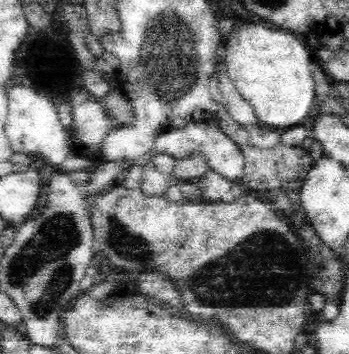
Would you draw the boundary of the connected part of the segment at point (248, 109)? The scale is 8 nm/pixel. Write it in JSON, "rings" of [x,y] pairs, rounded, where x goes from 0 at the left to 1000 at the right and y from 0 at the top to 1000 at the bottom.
{"rings":[[[630,153],[630,186],[625,186],[625,209],[619,209],[619,215],[630,215],[630,237],[625,237],[625,254],[630,254],[625,288],[630,288],[630,299],[648,305],[653,333],[665,345],[676,345],[682,356],[699,356],[699,362],[739,356],[745,345],[739,345],[722,299],[693,277],[693,266],[676,260],[665,226],[653,220],[653,209],[636,186],[642,186],[642,153]]]}

